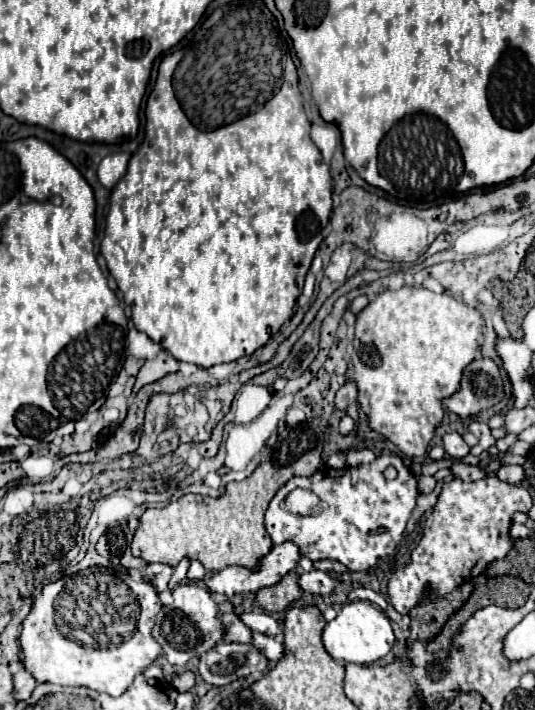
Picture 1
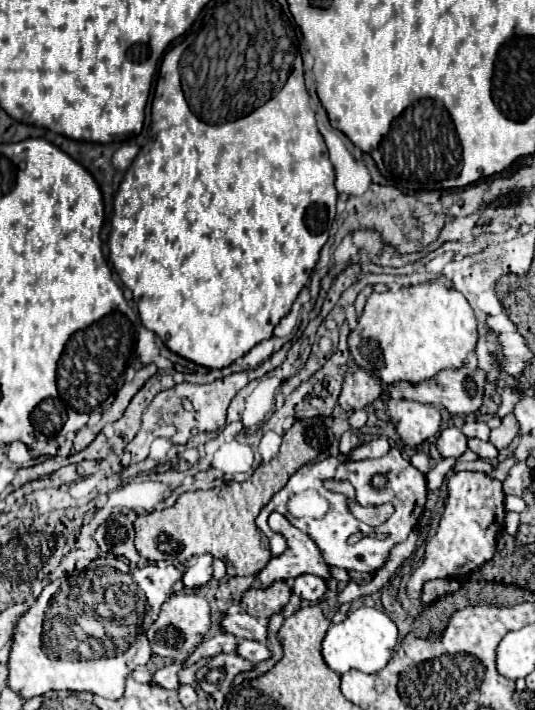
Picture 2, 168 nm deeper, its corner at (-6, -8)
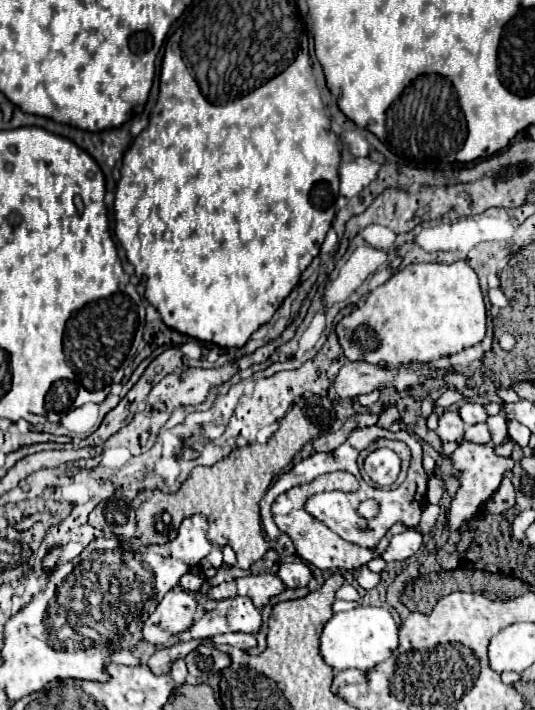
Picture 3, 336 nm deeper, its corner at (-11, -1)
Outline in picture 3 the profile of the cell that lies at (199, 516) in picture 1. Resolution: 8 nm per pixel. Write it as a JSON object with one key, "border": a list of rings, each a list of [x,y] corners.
{"border":[[[316,397],[316,401],[300,399],[280,419],[278,431],[272,433],[266,443],[250,443],[244,447],[236,447],[222,461],[210,467],[196,467],[176,493],[162,493],[158,489],[140,491],[132,501],[140,533],[148,539],[148,543],[166,543],[176,537],[178,525],[184,517],[204,513],[210,519],[208,539],[220,547],[230,545],[236,551],[235,567],[250,569],[250,565],[268,551],[268,543],[262,537],[260,529],[260,499],[264,497],[272,479],[288,467],[292,457],[308,441],[332,429],[334,419],[336,413],[328,397]]]}

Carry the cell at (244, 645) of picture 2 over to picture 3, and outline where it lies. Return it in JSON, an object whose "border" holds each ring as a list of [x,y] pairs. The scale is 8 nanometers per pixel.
{"border":[[[224,633],[224,635],[216,635],[212,637],[212,643],[214,645],[220,645],[220,643],[228,643],[232,647],[238,647],[238,649],[252,649],[256,647],[256,637],[254,635],[248,635],[248,633]]]}

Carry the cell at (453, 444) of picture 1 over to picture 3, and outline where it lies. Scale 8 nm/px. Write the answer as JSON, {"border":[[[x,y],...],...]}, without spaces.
{"border":[[[444,411],[440,415],[440,421],[438,421],[438,429],[436,429],[438,437],[442,441],[458,441],[462,435],[464,435],[464,423],[460,419],[460,415],[456,411]]]}

